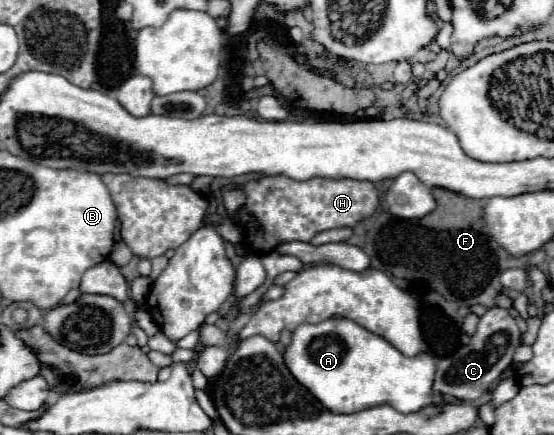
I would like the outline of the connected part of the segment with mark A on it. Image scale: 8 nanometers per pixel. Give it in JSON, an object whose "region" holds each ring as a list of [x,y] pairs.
{"region":[[[331,318],[319,324],[297,326],[293,330],[291,344],[285,346],[283,360],[293,378],[303,384],[325,408],[331,408],[331,412],[361,412],[363,408],[371,408],[375,404],[391,404],[399,412],[417,412],[427,404],[443,400],[443,396],[433,394],[431,390],[435,362],[429,354],[407,358],[387,340],[347,318]]]}

